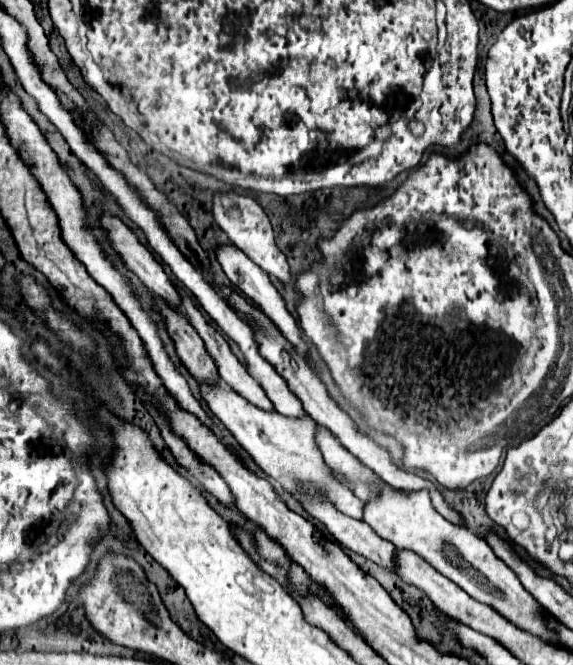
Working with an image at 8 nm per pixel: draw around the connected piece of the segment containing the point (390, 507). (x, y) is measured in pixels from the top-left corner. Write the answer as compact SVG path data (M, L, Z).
M385 486L381 498L369 502L365 506L363 520L385 540L393 542L399 550L411 550L425 558L433 568L445 574L449 580L459 584L469 596L475 600L489 604L501 616L505 616L515 626L549 640L549 630L545 626L545 608L533 600L533 596L521 586L515 572L499 560L493 550L487 546L481 536L469 532L467 528L459 528L445 520L431 506L427 492L395 492L391 486Z

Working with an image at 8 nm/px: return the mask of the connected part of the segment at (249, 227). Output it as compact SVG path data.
M235 192L215 194L215 198L213 198L213 214L215 214L215 222L223 228L223 232L231 238L231 242L237 248L241 248L251 260L255 260L267 274L277 276L285 286L293 284L293 274L289 270L287 258L277 248L277 244L273 240L271 222L267 218L267 214L263 212L263 208L251 196L241 196L241 194L235 194Z

